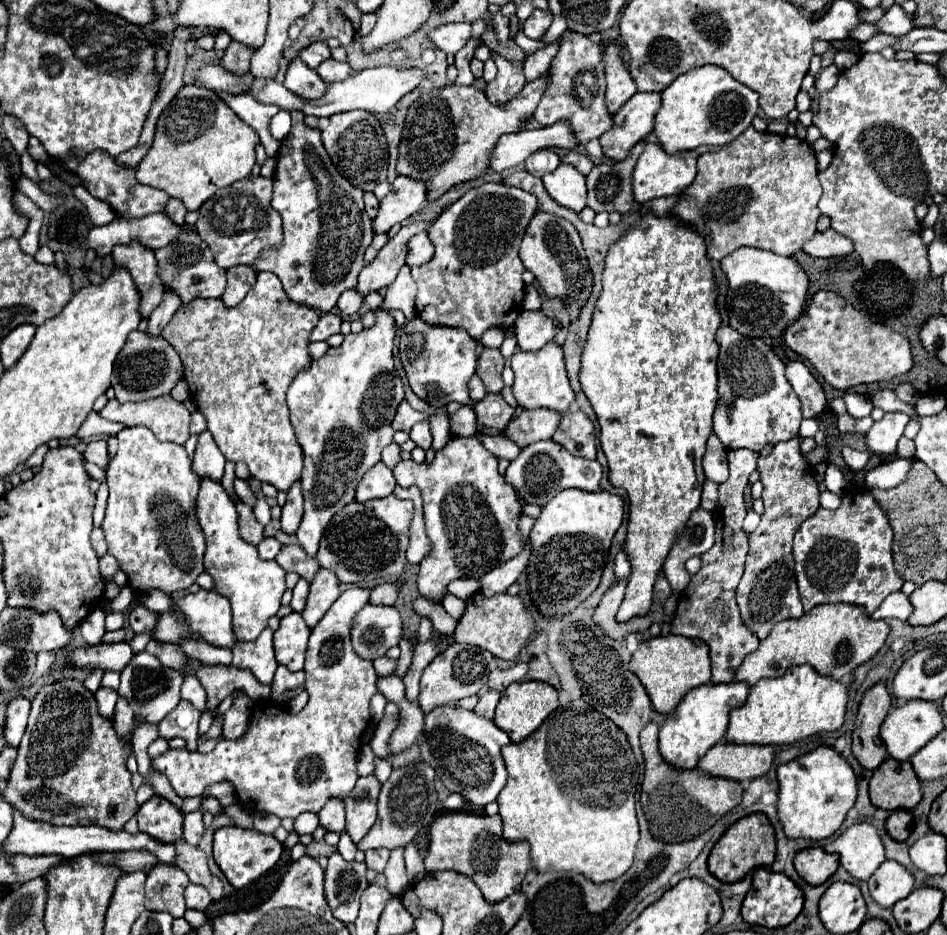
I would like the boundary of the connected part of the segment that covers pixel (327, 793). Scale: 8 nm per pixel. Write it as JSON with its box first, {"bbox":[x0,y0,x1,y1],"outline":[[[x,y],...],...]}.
{"bbox":[152,588,378,818],"outline":[[[348,588],[340,594],[340,598],[330,606],[326,616],[318,622],[318,626],[310,634],[308,650],[306,650],[306,692],[310,700],[306,708],[298,714],[290,714],[288,710],[280,710],[280,706],[272,702],[256,704],[252,712],[252,722],[244,738],[226,740],[220,738],[218,746],[210,754],[188,752],[182,750],[168,750],[156,758],[152,758],[152,768],[164,774],[174,792],[180,798],[202,796],[204,788],[228,780],[236,788],[236,796],[242,804],[250,806],[254,812],[260,814],[274,814],[278,818],[296,818],[302,812],[320,812],[326,800],[348,796],[358,780],[356,772],[356,758],[360,750],[360,738],[368,728],[370,722],[370,698],[378,692],[376,688],[376,672],[370,660],[362,660],[354,654],[350,642],[350,622],[344,618],[344,612],[354,612],[354,588]]]}

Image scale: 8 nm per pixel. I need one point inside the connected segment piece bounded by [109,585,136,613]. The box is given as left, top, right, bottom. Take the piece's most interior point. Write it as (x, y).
(120, 603)

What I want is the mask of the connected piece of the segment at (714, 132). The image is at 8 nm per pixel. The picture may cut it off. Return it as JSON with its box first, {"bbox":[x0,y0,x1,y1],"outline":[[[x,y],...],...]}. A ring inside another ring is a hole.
{"bbox":[654,66,758,154],"outline":[[[700,66],[678,76],[662,94],[654,132],[666,154],[694,150],[698,146],[726,146],[738,138],[758,112],[758,94],[740,84],[720,66]]]}

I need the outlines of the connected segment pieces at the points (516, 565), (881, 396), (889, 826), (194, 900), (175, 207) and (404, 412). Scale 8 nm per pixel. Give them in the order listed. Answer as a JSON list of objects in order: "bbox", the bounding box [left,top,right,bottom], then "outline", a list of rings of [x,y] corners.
[{"bbox":[480,546,530,596],"outline":[[[526,546],[516,558],[494,568],[494,572],[488,572],[480,582],[480,594],[482,596],[494,596],[494,594],[506,592],[508,586],[512,586],[516,582],[516,578],[524,572],[528,558],[530,558],[530,546]]]},{"bbox":[870,389,916,416],"outline":[[[886,389],[878,391],[870,397],[870,400],[874,407],[882,408],[884,412],[896,412],[896,410],[902,410],[902,412],[906,412],[908,416],[912,416],[912,414],[916,416],[914,406],[912,406],[912,404],[906,404],[906,402],[900,402],[892,390]]]},{"bbox":[886,810,912,842],"outline":[[[894,810],[886,820],[886,830],[894,840],[904,842],[912,832],[912,812],[910,810]]]},{"bbox":[184,884,212,910],"outline":[[[188,884],[184,890],[184,898],[186,898],[186,906],[194,908],[194,910],[206,910],[208,904],[212,902],[206,888],[202,888],[198,884]]]},{"bbox":[164,198,186,226],"outline":[[[170,198],[170,200],[168,200],[168,204],[166,204],[164,214],[166,214],[174,224],[182,226],[182,224],[184,224],[184,216],[186,216],[186,208],[184,208],[184,204],[182,204],[180,200]]]},{"bbox":[392,400,424,432],"outline":[[[406,400],[398,406],[398,412],[396,412],[396,416],[394,416],[394,422],[392,422],[392,428],[394,430],[402,430],[402,432],[410,432],[410,428],[418,422],[418,420],[422,420],[424,418],[424,414],[420,414],[420,412],[416,412]]]}]

